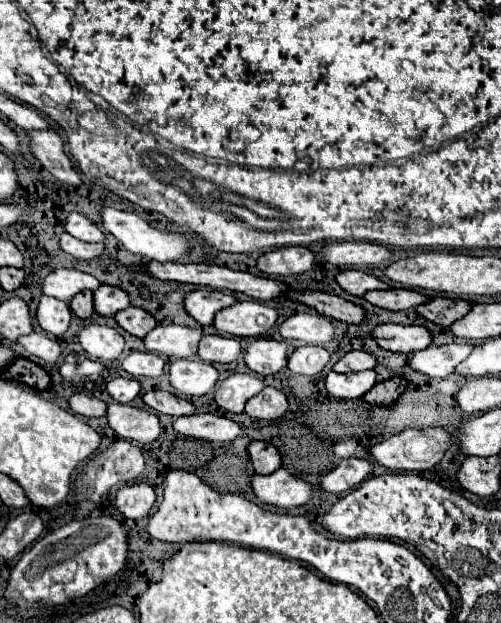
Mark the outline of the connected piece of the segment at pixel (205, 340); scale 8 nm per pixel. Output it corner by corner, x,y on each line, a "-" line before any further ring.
205,335
199,341
197,355
207,363
233,363
239,357
239,341
221,335

